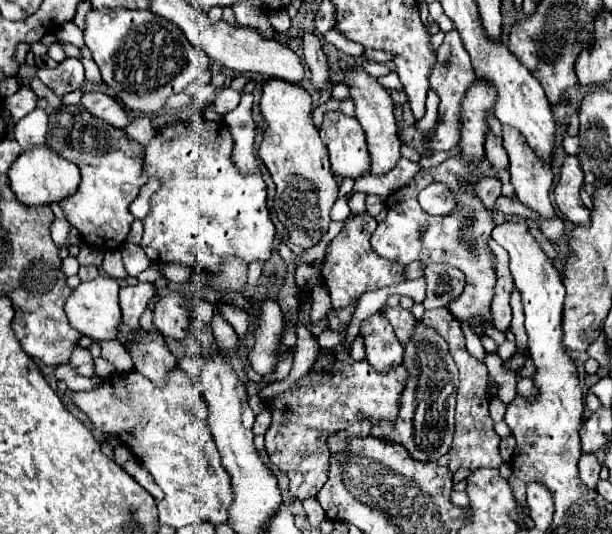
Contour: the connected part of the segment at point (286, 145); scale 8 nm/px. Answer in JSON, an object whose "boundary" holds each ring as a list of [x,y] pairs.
{"boundary":[[[269,78],[261,86],[259,110],[267,122],[267,130],[259,146],[259,156],[277,184],[273,208],[283,226],[289,230],[291,242],[303,250],[315,246],[327,232],[331,224],[329,212],[337,200],[337,182],[329,170],[327,146],[319,138],[319,126],[313,122],[311,108],[311,94],[303,86],[281,78]]]}

